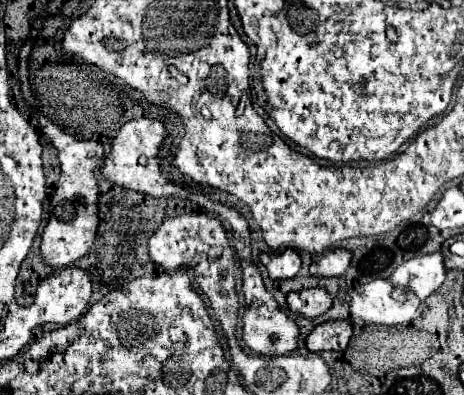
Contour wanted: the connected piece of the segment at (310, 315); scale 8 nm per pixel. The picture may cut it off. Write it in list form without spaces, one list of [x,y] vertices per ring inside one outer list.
[[[314,287],[314,289],[298,291],[298,293],[288,293],[286,303],[292,313],[298,313],[306,319],[314,319],[330,309],[332,297],[326,293],[326,289]]]

